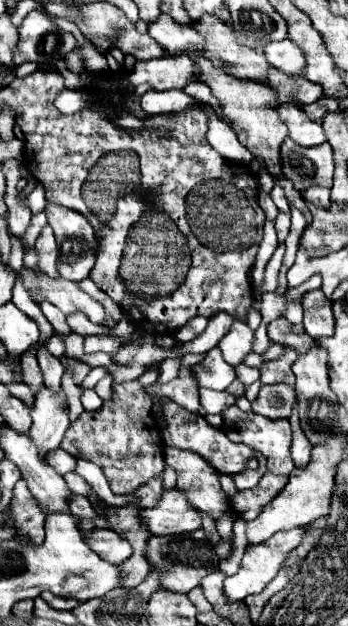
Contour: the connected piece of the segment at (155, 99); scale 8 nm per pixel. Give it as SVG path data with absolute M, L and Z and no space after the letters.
M171 89L171 91L147 91L141 95L141 107L149 115L159 115L159 113L173 113L173 111L183 111L187 107L201 105L195 101L191 95L187 95L181 89Z

